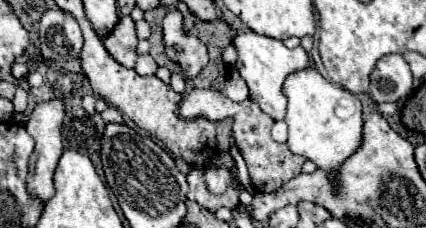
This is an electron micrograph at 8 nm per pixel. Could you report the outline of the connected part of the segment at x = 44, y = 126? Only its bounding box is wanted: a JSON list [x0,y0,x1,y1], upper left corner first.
[26,99,64,203]

